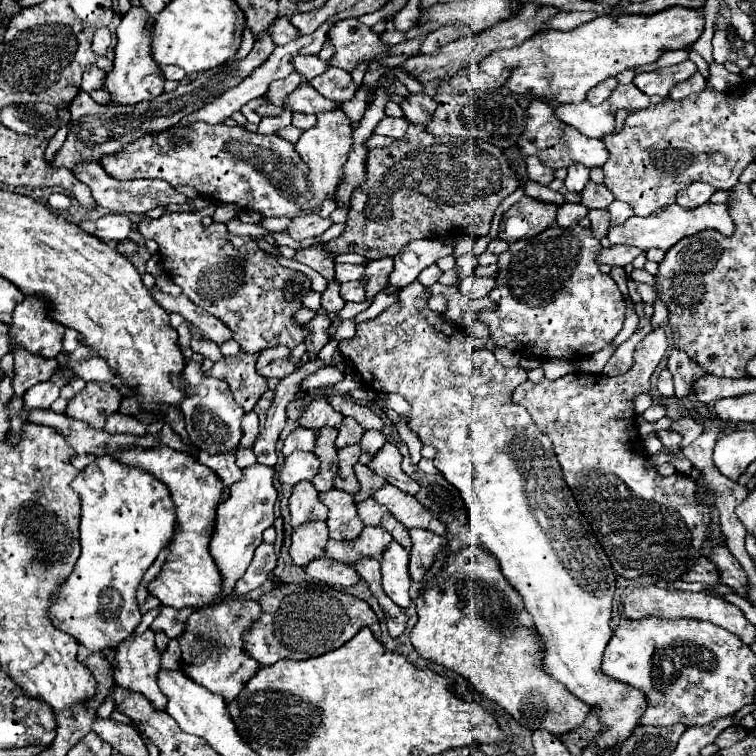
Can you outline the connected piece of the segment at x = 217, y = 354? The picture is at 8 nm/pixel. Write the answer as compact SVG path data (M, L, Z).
M191 326L191 334L193 334L193 352L201 354L203 358L207 358L207 360L211 360L211 362L219 362L219 360L223 358L223 354L221 354L221 350L219 350L217 344L205 342L205 340L201 342L201 340L199 340L199 332L197 332L195 326Z

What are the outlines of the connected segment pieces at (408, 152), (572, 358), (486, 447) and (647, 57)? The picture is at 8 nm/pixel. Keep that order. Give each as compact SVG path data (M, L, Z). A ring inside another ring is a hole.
M409 124L405 136L385 148L371 148L365 162L365 180L351 196L351 210L347 226L341 236L323 244L323 248L297 250L293 260L317 270L327 282L333 278L335 256L355 252L367 260L379 260L395 256L405 244L417 238L455 238L455 236L485 236L495 208L519 188L517 174L509 166L505 154L489 142L477 142L475 138L431 136L423 124ZM387 186L401 186L387 200Z
M551 226L535 238L517 240L507 252L499 254L497 286L489 292L493 306L479 312L479 320L489 326L491 338L497 346L505 346L521 356L537 358L561 358L567 362L579 362L593 352L609 346L619 334L625 322L625 300L609 274L601 274L595 262L601 244L593 238L593 232L583 226L561 230Z
M417 280L401 288L399 302L385 308L375 320L357 324L357 334L351 340L341 340L339 352L355 364L363 380L373 380L371 386L377 392L397 392L409 402L409 428L423 444L437 448L433 462L443 478L465 498L471 530L499 560L503 576L521 594L525 610L533 616L535 630L543 642L545 672L565 684L565 688L579 700L597 710L597 718L601 722L601 738L595 740L597 750L611 750L633 734L633 728L639 724L639 718L647 708L647 696L629 684L605 676L601 670L603 650L613 634L609 620L615 574L609 558L601 550L601 544L563 480L549 436L539 432L529 412L511 400L511 392L527 380L527 372L519 366L501 366L493 352L485 348L483 340L465 332L463 326L445 320L443 314L433 312L427 306L429 296L429 290ZM431 370L439 372L439 386L433 384Z
M671 6L655 14L605 14L571 32L545 30L509 50L497 50L479 62L481 72L499 76L503 68L511 70L505 86L513 94L527 94L559 104L577 104L585 94L607 78L641 64L655 62L667 50L683 50L703 34L703 16L699 10Z

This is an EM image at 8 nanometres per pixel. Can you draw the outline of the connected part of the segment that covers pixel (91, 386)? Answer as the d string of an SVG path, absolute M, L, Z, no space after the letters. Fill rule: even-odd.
M87 382L85 388L69 400L67 416L87 422L91 428L103 428L107 416L117 412L121 392L109 382Z

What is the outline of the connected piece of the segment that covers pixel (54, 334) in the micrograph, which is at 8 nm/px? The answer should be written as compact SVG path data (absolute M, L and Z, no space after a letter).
M27 296L21 304L15 306L13 312L13 322L9 324L9 336L11 336L11 346L21 346L31 354L39 354L43 358L55 358L61 352L61 338L63 338L65 328L51 318L47 318L47 308L41 304L41 298L37 296Z

